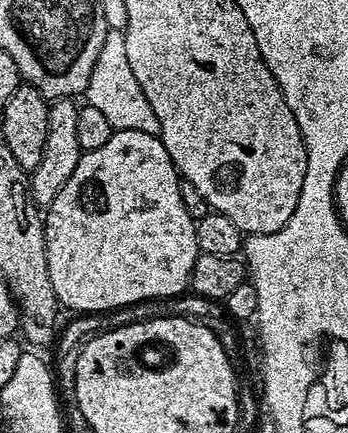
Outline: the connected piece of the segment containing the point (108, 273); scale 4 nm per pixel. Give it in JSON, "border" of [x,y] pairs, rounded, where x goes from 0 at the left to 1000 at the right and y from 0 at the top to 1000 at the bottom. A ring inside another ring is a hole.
{"border":[[[330,300],[328,312],[310,323],[310,333],[296,333],[287,342],[264,342],[239,353],[236,367],[218,379],[207,406],[195,406],[195,416],[184,423],[184,434],[172,434],[172,443],[161,443],[161,462],[149,462],[149,471],[138,478],[126,494],[126,520],[132,524],[132,589],[138,591],[138,637],[149,647],[149,674],[161,674],[170,709],[190,707],[201,721],[302,721],[310,716],[348,716],[353,707],[388,707],[397,697],[414,697],[434,688],[509,688],[537,677],[546,656],[546,630],[563,610],[575,584],[563,564],[563,527],[557,524],[563,506],[540,499],[540,480],[529,480],[529,462],[523,460],[523,420],[511,390],[500,386],[494,360],[483,360],[483,342],[471,342],[463,316],[425,305],[379,305],[376,300]]]}

